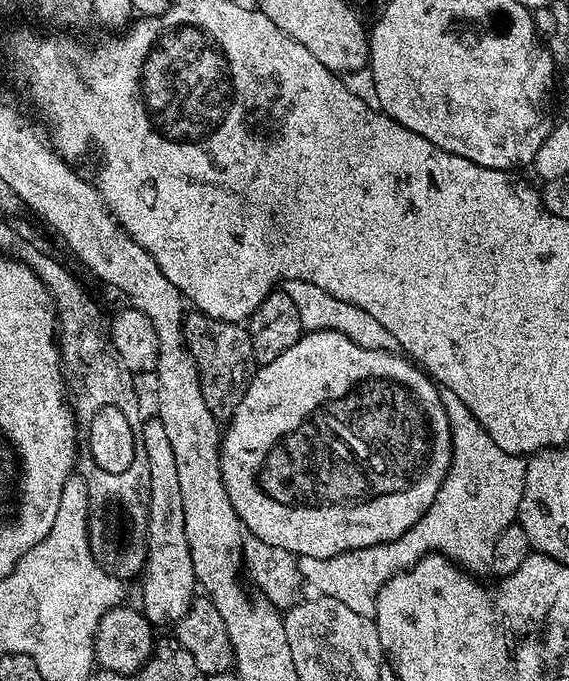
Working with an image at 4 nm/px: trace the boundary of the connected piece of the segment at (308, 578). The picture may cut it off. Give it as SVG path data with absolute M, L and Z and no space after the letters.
M438 391L439 405L436 408L438 414L444 418L444 426L450 440L450 454L448 453L447 465L448 465L448 477L444 480L442 490L438 494L438 498L432 503L430 510L424 515L424 518L417 522L416 527L411 528L406 535L400 537L399 540L394 540L389 544L378 544L373 548L364 548L358 552L344 552L341 556L335 556L329 560L318 560L316 558L310 558L309 556L299 557L300 572L303 576L303 583L313 588L317 592L317 597L326 600L337 600L342 602L346 606L350 606L350 610L354 610L354 614L359 616L366 616L369 618L375 617L376 614L376 600L379 598L381 590L384 588L384 583L387 580L392 579L393 576L397 576L399 572L407 572L408 569L415 567L420 560L423 560L425 556L429 554L443 554L451 558L459 567L463 568L465 572L471 574L473 577L483 577L483 572L486 573L491 569L492 563L495 560L495 546L502 534L508 527L517 523L520 515L520 503L524 497L524 469L525 465L521 463L519 459L502 454L495 446L491 444L486 438L486 434L482 434L482 430L478 430L478 426L474 426L472 416L466 414L466 410L462 410L462 406L458 406L458 402L454 402L454 398L450 398L450 394Z

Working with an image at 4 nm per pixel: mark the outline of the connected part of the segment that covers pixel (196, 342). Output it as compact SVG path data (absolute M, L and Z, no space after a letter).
M195 310L189 313L181 317L181 339L199 380L202 398L206 398L206 406L210 406L221 421L231 421L238 410L242 410L249 389L253 388L264 367L258 360L254 339L247 328L231 328Z

